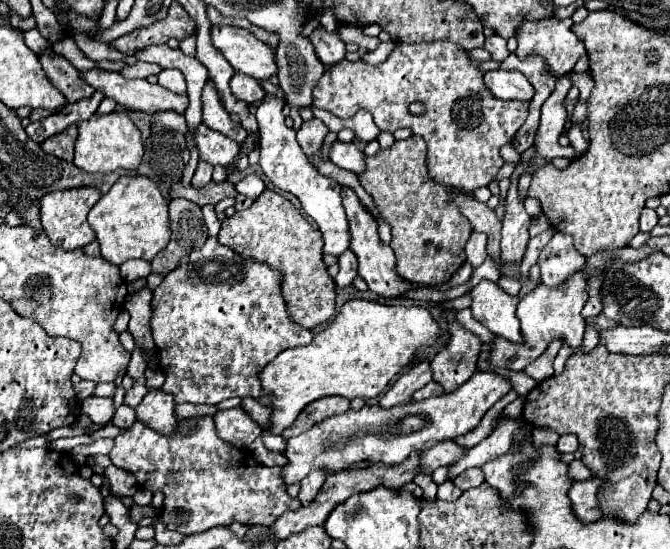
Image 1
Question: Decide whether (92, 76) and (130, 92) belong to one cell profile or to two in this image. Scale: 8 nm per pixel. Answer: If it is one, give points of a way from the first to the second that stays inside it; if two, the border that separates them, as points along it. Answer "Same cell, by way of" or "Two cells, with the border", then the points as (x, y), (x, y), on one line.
Same cell, by way of (113, 91), (125, 94)

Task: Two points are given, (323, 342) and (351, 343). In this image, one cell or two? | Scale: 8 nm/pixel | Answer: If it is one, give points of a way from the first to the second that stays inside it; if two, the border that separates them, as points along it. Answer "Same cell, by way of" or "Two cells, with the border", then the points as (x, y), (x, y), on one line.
Same cell, by way of (337, 343)

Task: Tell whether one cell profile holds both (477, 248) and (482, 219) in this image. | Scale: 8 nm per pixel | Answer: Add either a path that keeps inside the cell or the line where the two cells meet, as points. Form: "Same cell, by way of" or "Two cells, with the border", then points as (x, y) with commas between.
Two cells, with the border (474, 231), (487, 234), (488, 255)

